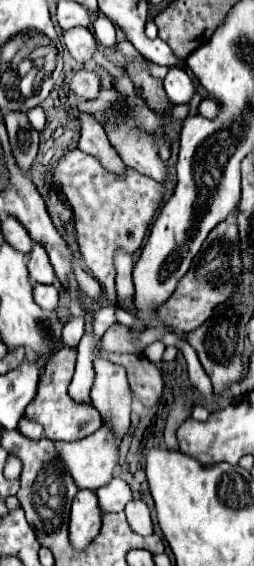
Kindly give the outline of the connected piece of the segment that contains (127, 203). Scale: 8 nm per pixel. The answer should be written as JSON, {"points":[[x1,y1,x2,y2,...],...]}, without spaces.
{"points":[[67,151,55,167,55,179,67,195,73,213,81,255,93,277,103,285,103,293,109,301,115,301,115,267,113,255,117,249,133,253,141,247,141,241,149,229,149,223,159,209,163,197,163,185,155,179,127,169,125,177,117,177,101,167,101,163,83,153]]}

